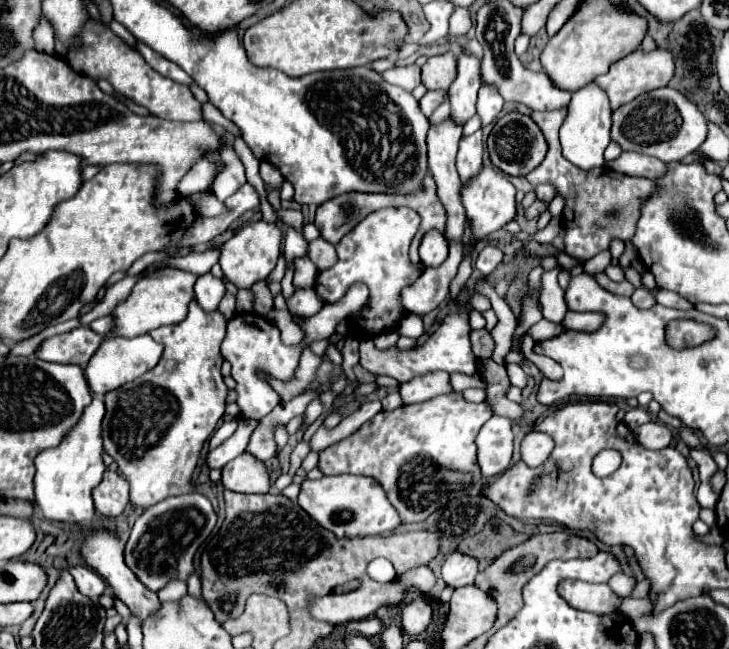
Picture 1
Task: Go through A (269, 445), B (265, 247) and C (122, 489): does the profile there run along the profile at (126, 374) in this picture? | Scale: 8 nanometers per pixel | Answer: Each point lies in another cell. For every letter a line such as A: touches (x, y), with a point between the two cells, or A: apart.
A: apart
B: apart
C: apart

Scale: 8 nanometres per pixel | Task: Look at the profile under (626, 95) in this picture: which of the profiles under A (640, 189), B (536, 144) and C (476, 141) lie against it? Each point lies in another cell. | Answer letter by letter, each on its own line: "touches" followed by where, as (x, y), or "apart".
A: apart
B: apart
C: apart

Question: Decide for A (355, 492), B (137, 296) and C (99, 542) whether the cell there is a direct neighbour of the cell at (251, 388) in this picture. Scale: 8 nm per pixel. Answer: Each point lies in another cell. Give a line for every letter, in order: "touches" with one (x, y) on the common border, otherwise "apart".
A: apart
B: apart
C: apart

